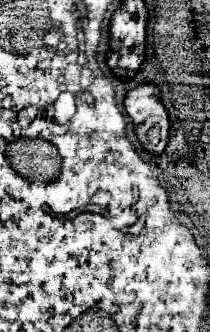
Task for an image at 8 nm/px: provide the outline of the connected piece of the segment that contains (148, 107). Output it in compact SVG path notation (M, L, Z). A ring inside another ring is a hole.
M152 82L134 86L124 98L124 108L128 110L128 114L132 114L130 118L134 122L134 128L136 128L136 134L138 134L138 140L142 142L142 146L148 152L162 154L168 144L168 136L170 136L170 116L168 116L166 106L162 104L160 88ZM154 124L160 126L158 144L150 144L148 136L146 136Z

